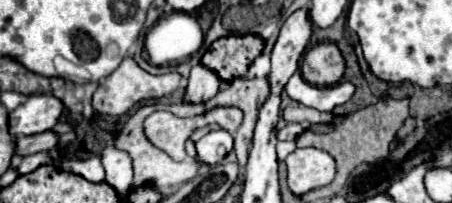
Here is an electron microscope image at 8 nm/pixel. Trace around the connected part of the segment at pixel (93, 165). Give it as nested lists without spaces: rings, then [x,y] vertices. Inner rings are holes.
[[[90,157],[90,159],[56,159],[56,167],[64,171],[72,171],[82,175],[86,181],[100,183],[104,179],[104,167],[100,163],[100,157]]]

